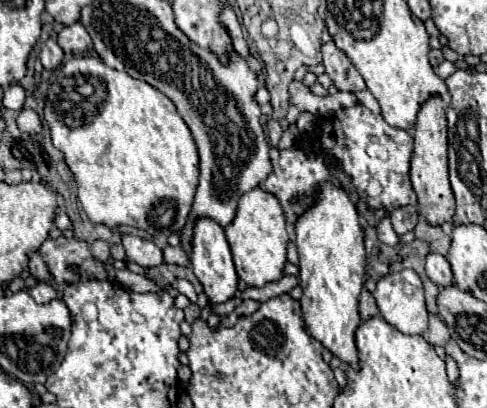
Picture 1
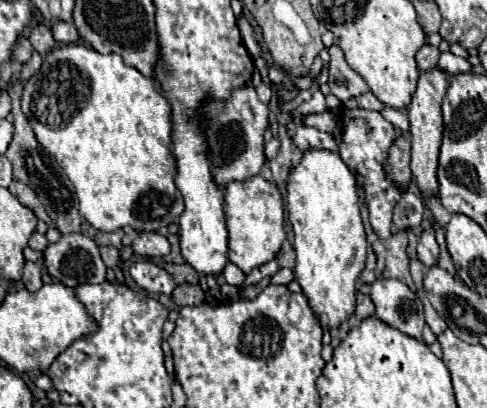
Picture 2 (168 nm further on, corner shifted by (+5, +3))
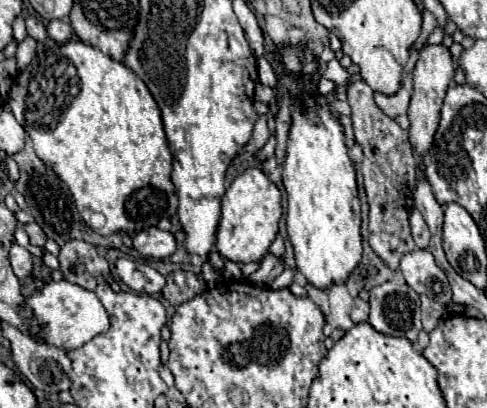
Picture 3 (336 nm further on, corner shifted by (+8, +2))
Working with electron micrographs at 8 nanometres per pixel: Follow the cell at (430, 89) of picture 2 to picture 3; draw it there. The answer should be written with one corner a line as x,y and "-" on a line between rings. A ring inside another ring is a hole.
430,45
420,53
420,59
414,67
414,93
410,99
410,107
408,107
408,119
410,119
410,143
412,149
424,157
426,151
432,147
434,141
434,133
438,129
440,123
440,109
442,109
442,101
450,83
450,77
454,77
454,67
452,67
452,55
446,47
442,45

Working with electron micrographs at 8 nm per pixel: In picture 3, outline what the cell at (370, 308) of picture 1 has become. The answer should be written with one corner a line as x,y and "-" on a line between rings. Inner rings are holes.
356,297
356,299
354,299
352,321
354,321
354,323
362,323
362,321
368,321
368,303
366,303
366,301
362,301
360,297

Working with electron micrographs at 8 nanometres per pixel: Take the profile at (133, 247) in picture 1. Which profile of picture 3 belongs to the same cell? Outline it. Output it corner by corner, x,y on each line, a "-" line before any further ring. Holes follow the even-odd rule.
156,227
142,231
134,235
134,249
142,257
152,257
152,259
164,259
176,251
176,241
172,233
160,231

